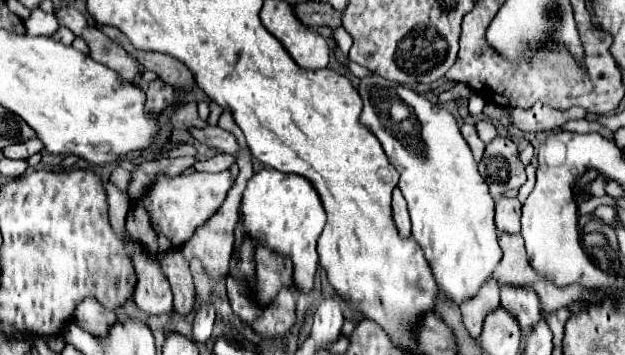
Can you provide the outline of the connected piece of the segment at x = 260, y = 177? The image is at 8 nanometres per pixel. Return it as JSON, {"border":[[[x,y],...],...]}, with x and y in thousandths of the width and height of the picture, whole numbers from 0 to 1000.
{"border":[[[421,473],[395,507],[395,524],[389,535],[386,592],[389,592],[389,637],[395,648],[395,670],[386,704],[373,710],[370,777],[379,783],[389,806],[402,806],[408,766],[408,744],[405,744],[408,687],[421,687],[443,715],[466,721],[472,749],[469,761],[472,811],[482,823],[494,823],[501,811],[501,783],[510,732],[504,687],[520,637],[520,592],[498,513],[475,490],[456,490],[440,473]]]}

